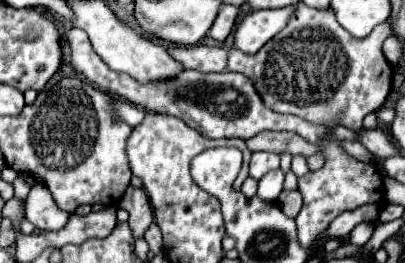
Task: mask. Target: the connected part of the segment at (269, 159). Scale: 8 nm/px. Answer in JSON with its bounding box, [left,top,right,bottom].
[249,151,279,179]

